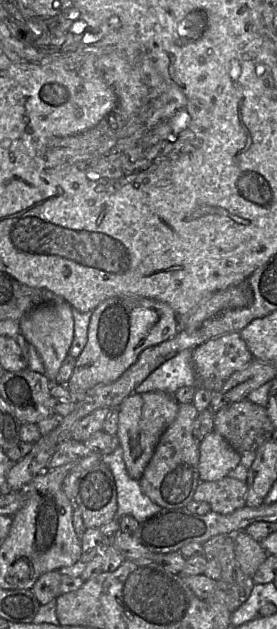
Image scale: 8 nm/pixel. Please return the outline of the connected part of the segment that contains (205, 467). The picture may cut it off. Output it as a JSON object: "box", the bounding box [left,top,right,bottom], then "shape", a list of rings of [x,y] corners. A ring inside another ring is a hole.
{"box":[198,431,241,482],"shape":[[[216,431],[200,441],[199,452],[198,472],[201,482],[220,480],[240,464],[241,454]]]}

